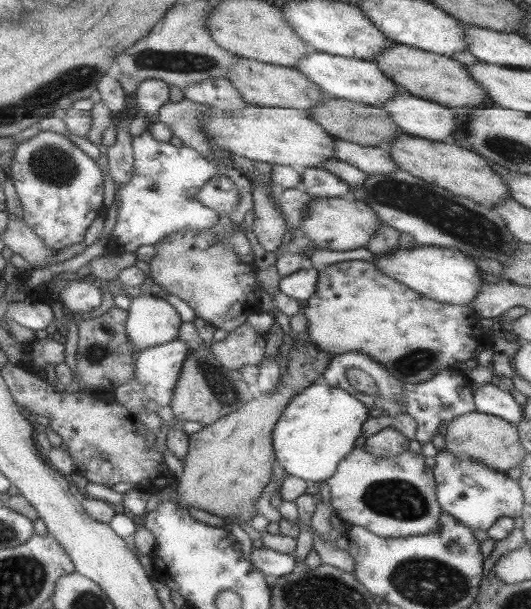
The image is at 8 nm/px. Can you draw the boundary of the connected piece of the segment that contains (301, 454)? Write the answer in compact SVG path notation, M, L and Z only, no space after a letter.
M322 381L301 391L285 408L272 434L276 461L289 476L320 483L329 479L341 459L360 444L363 423L374 414L374 410L348 392Z

